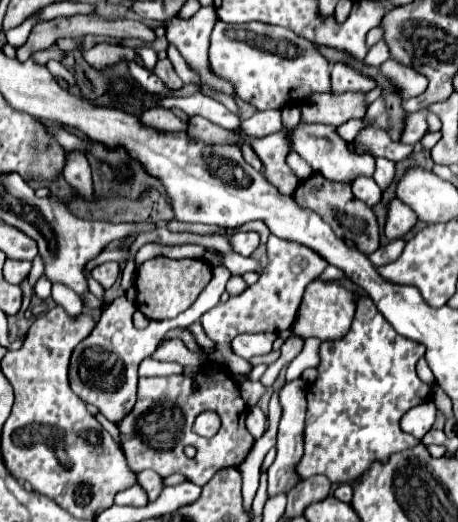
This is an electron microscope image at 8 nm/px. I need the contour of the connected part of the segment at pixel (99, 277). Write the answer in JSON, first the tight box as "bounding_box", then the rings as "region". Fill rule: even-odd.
{"bounding_box":[91,263,119,289],"region":[[[103,263],[103,265],[99,265],[99,267],[95,267],[93,271],[91,271],[91,275],[93,275],[93,279],[95,281],[99,281],[105,289],[109,289],[109,287],[113,287],[113,283],[119,279],[119,263]]]}

